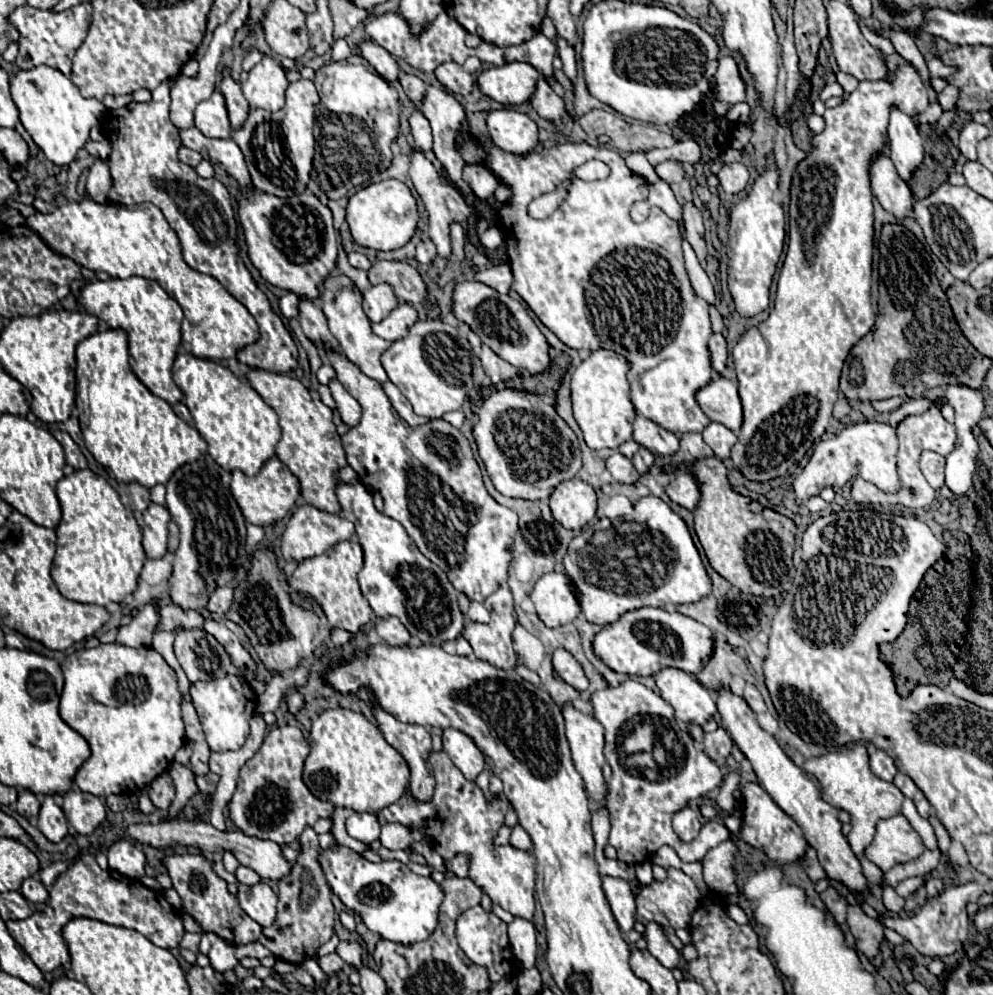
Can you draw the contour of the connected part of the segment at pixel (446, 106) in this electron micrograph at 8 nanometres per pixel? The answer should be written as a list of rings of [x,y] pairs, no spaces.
[[[428,87],[428,89],[426,89],[426,99],[420,103],[418,109],[426,115],[426,119],[428,119],[430,125],[432,125],[432,133],[434,133],[434,153],[436,153],[438,161],[444,165],[444,169],[446,169],[450,181],[452,181],[464,195],[472,195],[470,185],[462,179],[464,159],[462,159],[462,155],[460,155],[460,151],[458,151],[458,145],[456,145],[456,143],[458,143],[458,135],[460,135],[462,121],[466,119],[462,105],[456,101],[456,97],[454,97],[452,93],[444,91],[444,89]]]

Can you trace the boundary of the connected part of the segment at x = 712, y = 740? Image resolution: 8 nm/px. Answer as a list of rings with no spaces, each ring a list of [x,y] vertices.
[[[722,727],[704,735],[704,753],[712,761],[724,761],[730,755],[732,747],[734,747],[734,741],[730,739],[730,735]]]

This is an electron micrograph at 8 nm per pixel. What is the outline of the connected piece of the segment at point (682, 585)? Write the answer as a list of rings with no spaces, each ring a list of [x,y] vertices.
[[[644,497],[634,505],[634,515],[628,515],[622,519],[624,525],[630,523],[632,527],[628,531],[622,531],[618,539],[620,543],[614,543],[614,547],[608,547],[612,543],[600,543],[596,545],[592,541],[592,531],[582,533],[572,539],[568,547],[568,555],[564,557],[564,569],[566,575],[576,585],[580,607],[584,617],[590,623],[596,625],[610,625],[620,619],[620,615],[640,609],[640,607],[668,607],[668,605],[690,605],[698,603],[712,591],[712,581],[702,565],[702,559],[694,547],[692,535],[686,527],[686,521],[662,499],[658,497]]]

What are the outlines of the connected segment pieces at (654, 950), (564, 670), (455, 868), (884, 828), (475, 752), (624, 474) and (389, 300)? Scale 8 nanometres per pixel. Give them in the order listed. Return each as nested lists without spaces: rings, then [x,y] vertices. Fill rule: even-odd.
[[[648,923],[646,925],[646,941],[648,941],[648,951],[668,969],[674,969],[678,965],[680,953],[672,947],[672,943],[666,939],[666,935],[662,933],[658,923]]]
[[[558,649],[554,651],[554,669],[556,673],[566,681],[570,683],[574,689],[578,691],[586,691],[588,689],[588,679],[584,675],[584,669],[580,667],[580,663],[572,657],[572,653],[568,653],[566,649]]]
[[[456,855],[452,861],[446,863],[446,867],[456,877],[468,877],[468,857],[464,857],[464,855]]]
[[[904,815],[884,819],[876,827],[872,843],[864,849],[868,861],[876,863],[882,871],[890,871],[894,863],[904,863],[924,851],[920,835],[912,829]]]
[[[444,729],[442,743],[444,751],[450,755],[452,763],[462,771],[462,775],[474,781],[476,775],[484,769],[484,755],[474,745],[474,741],[458,729]]]
[[[619,452],[606,459],[606,468],[618,483],[624,483],[624,485],[634,485],[640,479],[638,471],[634,471],[632,461]]]
[[[374,285],[368,291],[364,291],[364,313],[372,323],[382,321],[388,317],[388,313],[398,305],[398,299],[394,299],[394,291],[390,291],[390,285]]]

